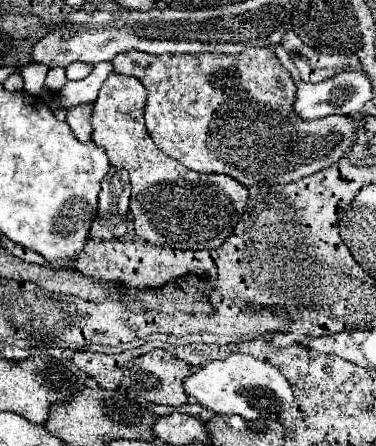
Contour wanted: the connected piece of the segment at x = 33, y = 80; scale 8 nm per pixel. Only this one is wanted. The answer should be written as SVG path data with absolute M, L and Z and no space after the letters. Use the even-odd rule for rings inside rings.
M24 65L20 69L20 75L24 77L24 91L28 91L32 95L40 95L46 73L48 73L46 65Z

